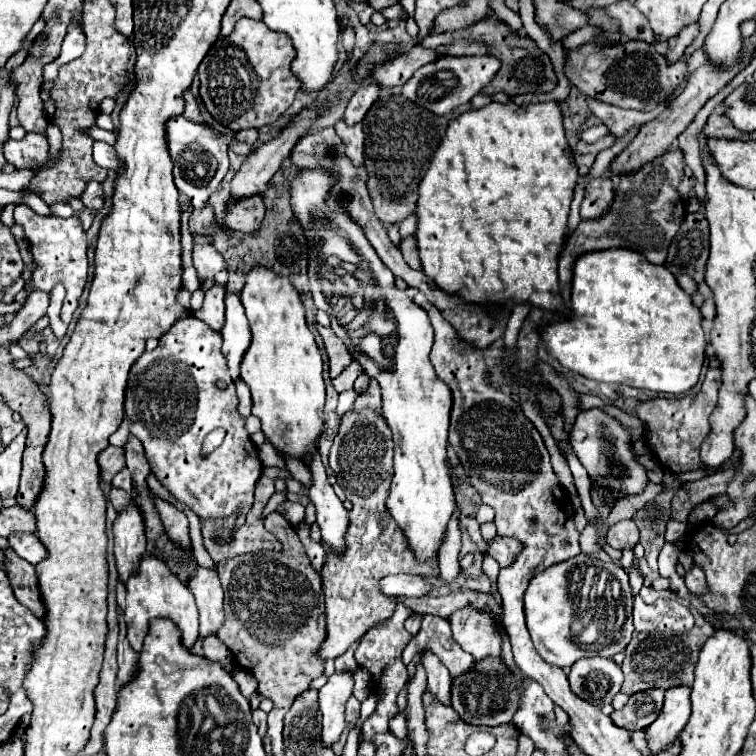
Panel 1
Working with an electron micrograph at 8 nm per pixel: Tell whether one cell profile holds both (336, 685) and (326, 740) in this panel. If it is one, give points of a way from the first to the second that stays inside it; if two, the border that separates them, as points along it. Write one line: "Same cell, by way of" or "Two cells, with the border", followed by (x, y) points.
Same cell, by way of (337, 713)

